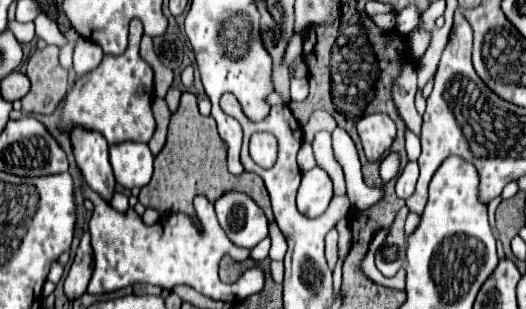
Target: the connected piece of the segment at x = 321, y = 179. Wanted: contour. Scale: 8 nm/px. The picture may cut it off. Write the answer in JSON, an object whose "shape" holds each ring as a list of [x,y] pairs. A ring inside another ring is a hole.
{"shape":[[[319,166],[303,172],[303,180],[297,192],[297,208],[307,218],[317,218],[325,212],[333,198],[333,186],[327,172]]]}

